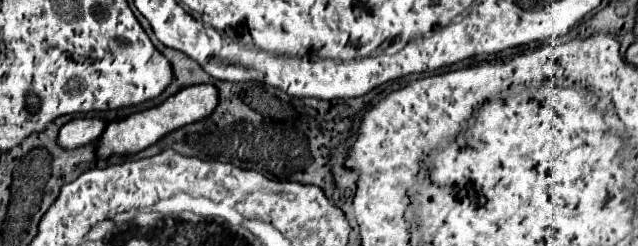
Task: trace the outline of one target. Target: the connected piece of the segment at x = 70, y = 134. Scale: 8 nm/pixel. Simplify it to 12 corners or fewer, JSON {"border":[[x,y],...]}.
{"border":[[98,118],[70,120],[58,132],[58,146],[76,150],[102,134]]}

